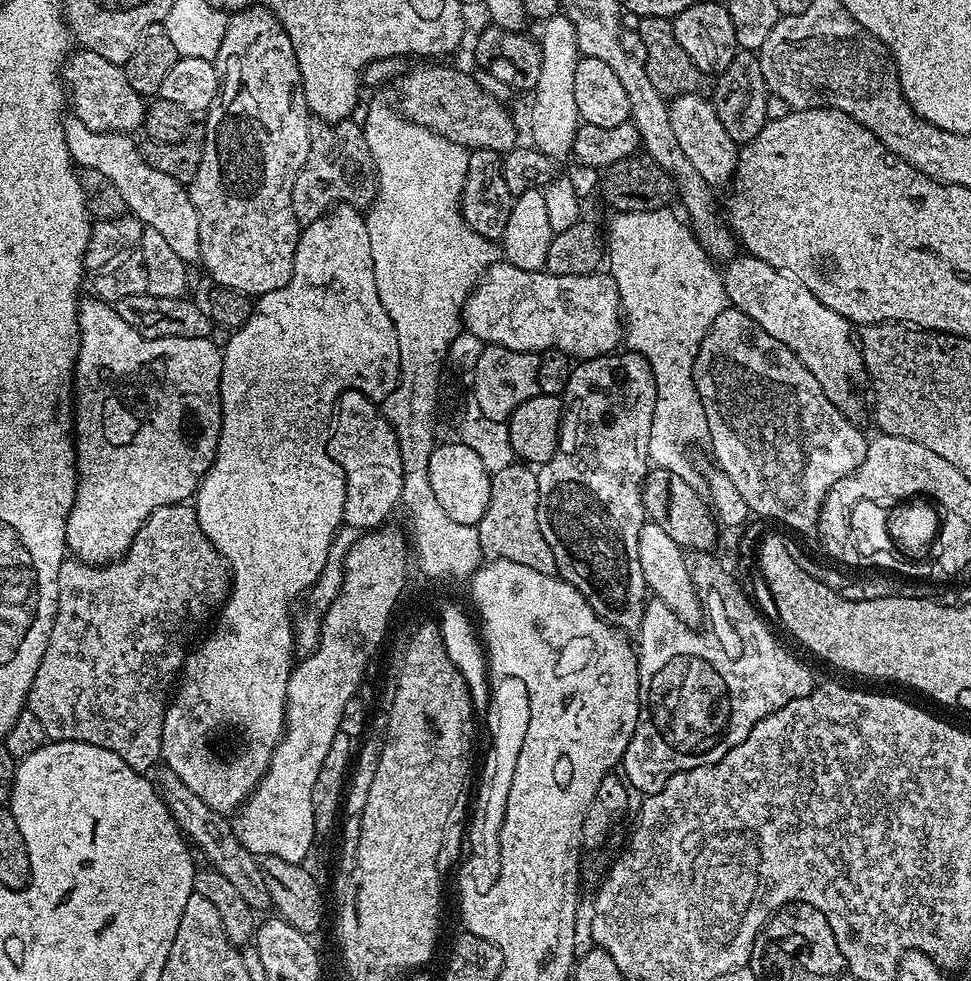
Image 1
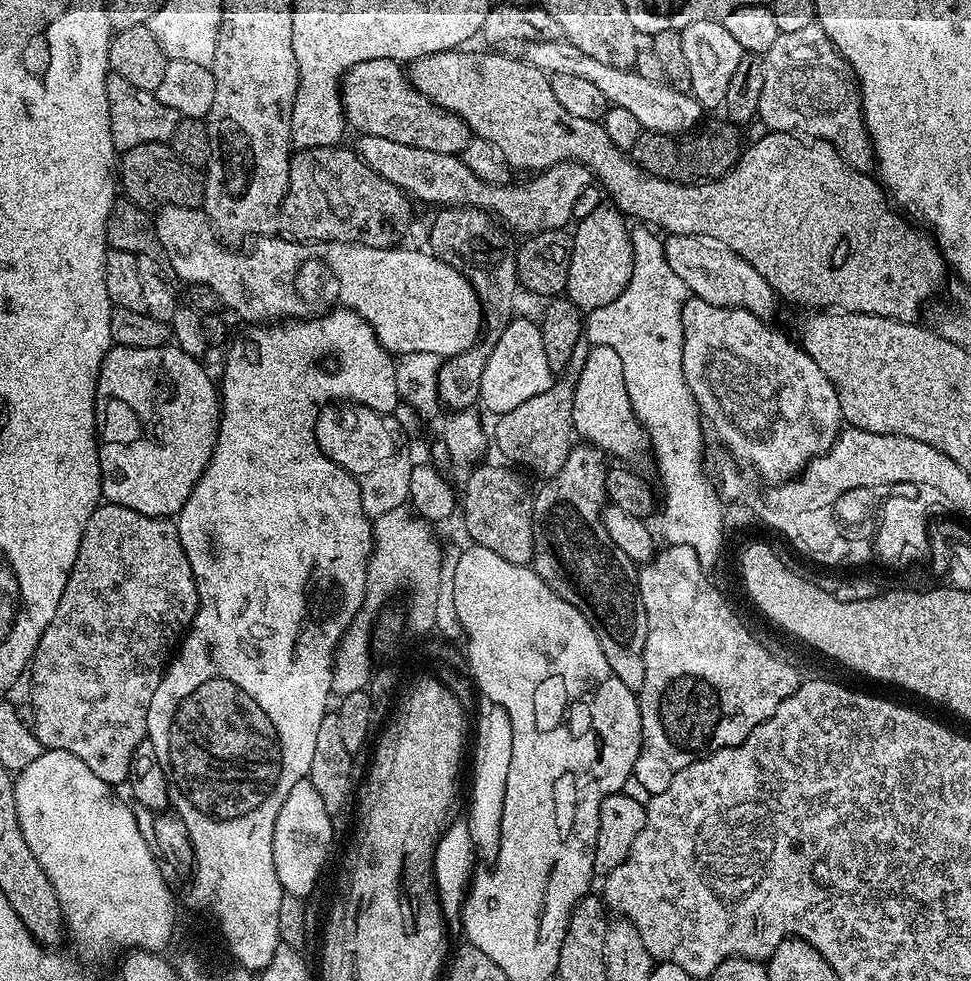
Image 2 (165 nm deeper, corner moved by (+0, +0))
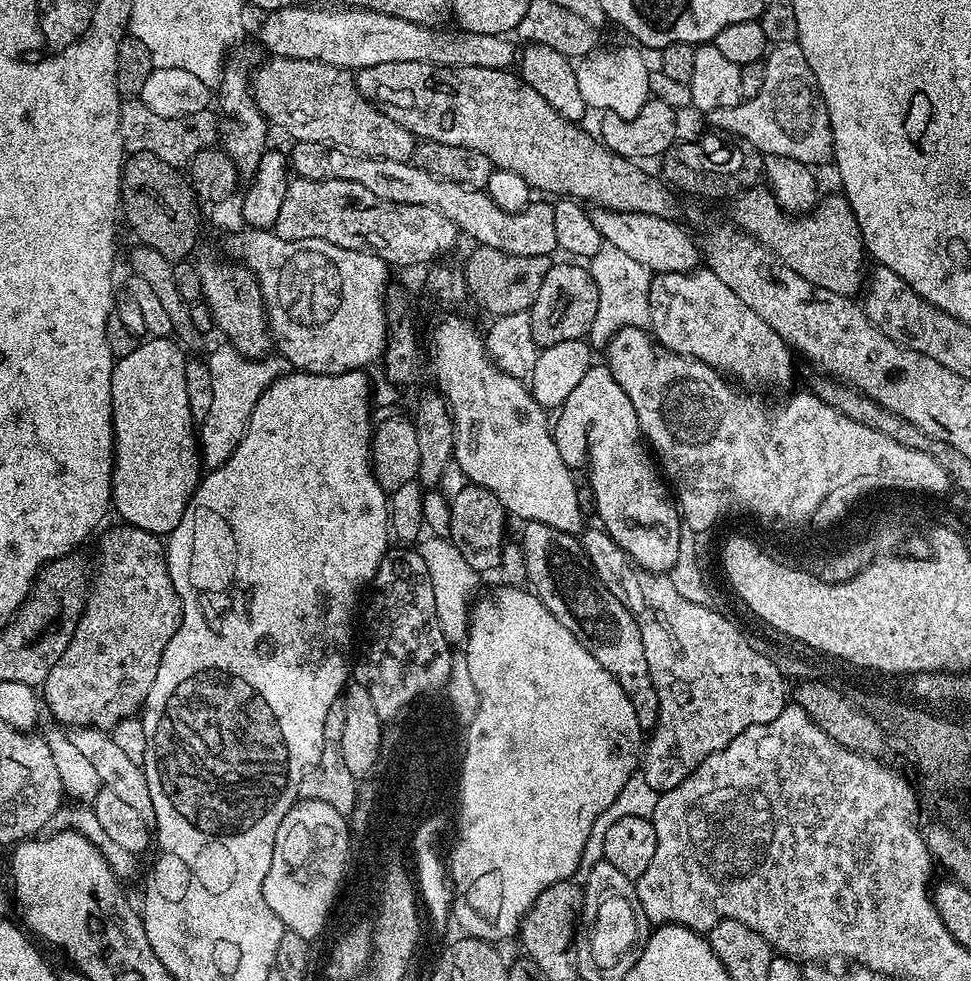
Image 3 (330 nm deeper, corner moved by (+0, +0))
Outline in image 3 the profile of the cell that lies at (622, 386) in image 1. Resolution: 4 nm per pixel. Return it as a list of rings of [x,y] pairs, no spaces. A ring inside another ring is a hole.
[[[527,521],[523,525],[524,540],[522,539],[522,566],[526,568],[531,591],[544,603],[546,610],[598,658],[602,670],[610,670],[626,690],[626,698],[630,698],[630,706],[634,706],[634,714],[638,714],[641,729],[651,730],[658,722],[658,690],[654,690],[654,682],[650,678],[650,666],[646,666],[646,650],[642,650],[642,634],[638,630],[638,622],[632,617],[628,605],[619,596],[598,587],[594,579],[594,569],[588,563],[588,556],[584,552],[584,545],[575,535],[564,533],[562,530],[552,529],[542,522]]]

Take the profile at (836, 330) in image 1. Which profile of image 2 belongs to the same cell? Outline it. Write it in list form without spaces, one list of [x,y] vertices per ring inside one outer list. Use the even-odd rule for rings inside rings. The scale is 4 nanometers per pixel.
[[[694,234],[669,235],[664,240],[666,262],[682,282],[686,282],[689,293],[695,299],[705,300],[719,308],[745,308],[761,318],[772,318],[776,312],[776,291],[734,250],[717,244],[714,238]]]

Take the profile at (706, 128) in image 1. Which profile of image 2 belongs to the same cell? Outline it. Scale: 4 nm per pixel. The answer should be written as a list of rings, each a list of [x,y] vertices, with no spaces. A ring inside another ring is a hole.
[[[561,38],[530,42],[523,45],[522,58],[530,66],[538,66],[538,70],[548,73],[549,77],[558,74],[575,74],[578,78],[587,78],[590,82],[594,82],[594,86],[598,86],[598,90],[606,94],[609,105],[630,110],[643,131],[688,134],[701,123],[702,109],[695,96],[688,92],[680,92],[671,84],[661,80],[650,82],[650,78],[642,78],[642,74],[634,70],[606,66],[606,62],[598,62],[598,58],[590,58],[590,54],[578,50],[578,46],[574,46],[569,40]]]

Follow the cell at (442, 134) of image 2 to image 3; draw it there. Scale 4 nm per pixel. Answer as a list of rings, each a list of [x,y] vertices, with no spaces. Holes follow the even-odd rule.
[[[268,58],[257,72],[250,76],[250,91],[253,102],[273,129],[281,128],[293,141],[322,142],[334,148],[344,148],[357,156],[382,158],[390,162],[409,162],[416,155],[417,137],[398,126],[394,118],[382,114],[364,97],[356,85],[356,77],[349,69],[323,64],[317,60],[295,60],[294,58]]]

